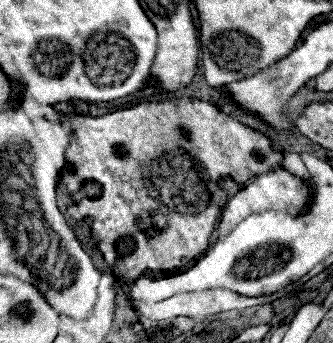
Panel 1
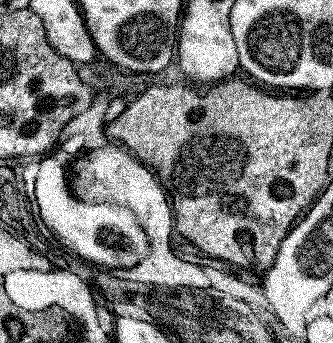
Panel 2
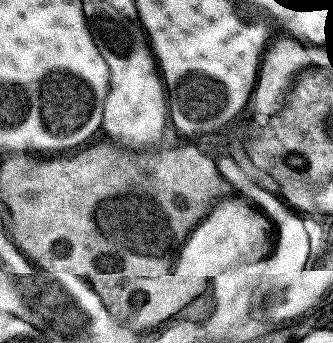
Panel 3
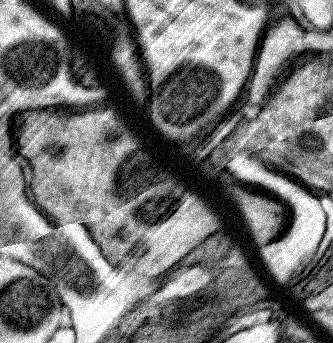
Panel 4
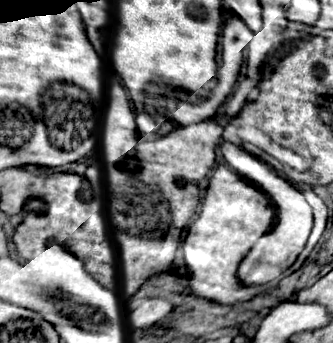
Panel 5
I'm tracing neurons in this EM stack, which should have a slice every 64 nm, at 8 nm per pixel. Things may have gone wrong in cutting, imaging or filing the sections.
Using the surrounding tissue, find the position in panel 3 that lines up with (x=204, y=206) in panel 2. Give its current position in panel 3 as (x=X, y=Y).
(x=139, y=264)

